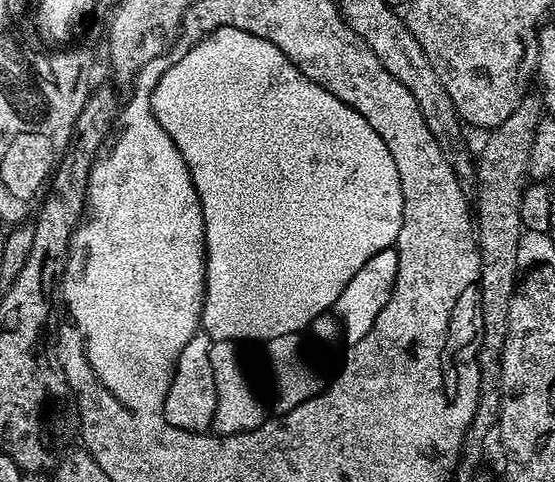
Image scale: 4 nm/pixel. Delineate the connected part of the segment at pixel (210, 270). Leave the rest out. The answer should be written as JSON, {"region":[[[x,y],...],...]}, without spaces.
{"region":[[[216,28],[214,32],[210,32],[208,36],[203,37],[198,44],[194,44],[188,50],[185,50],[185,53],[178,60],[174,59],[170,63],[167,74],[163,74],[163,78],[159,78],[159,82],[151,94],[151,106],[153,107],[155,118],[159,122],[159,126],[163,126],[163,130],[167,130],[167,134],[171,138],[171,142],[175,142],[179,154],[183,154],[183,162],[187,162],[189,173],[193,179],[193,185],[197,191],[197,197],[201,203],[202,226],[205,235],[205,302],[201,305],[200,325],[202,331],[207,333],[212,341],[230,340],[232,342],[240,342],[239,340],[260,340],[260,342],[266,342],[277,336],[300,333],[300,329],[304,325],[307,326],[316,317],[328,313],[336,305],[337,299],[341,292],[345,290],[345,286],[347,286],[351,278],[353,278],[353,275],[371,258],[371,252],[376,251],[377,248],[384,250],[385,248],[392,248],[396,245],[397,235],[399,234],[397,224],[400,220],[401,195],[398,191],[397,173],[393,168],[395,161],[391,161],[389,153],[385,152],[384,144],[381,144],[379,134],[369,131],[369,128],[365,127],[365,123],[362,123],[362,120],[358,119],[358,116],[353,115],[353,112],[349,112],[348,108],[340,107],[334,99],[334,95],[327,90],[323,90],[323,86],[311,82],[311,78],[307,78],[307,74],[300,72],[289,61],[287,54],[283,54],[283,50],[279,50],[279,46],[275,46],[255,34],[247,34],[247,30],[239,30],[238,28]]]}

